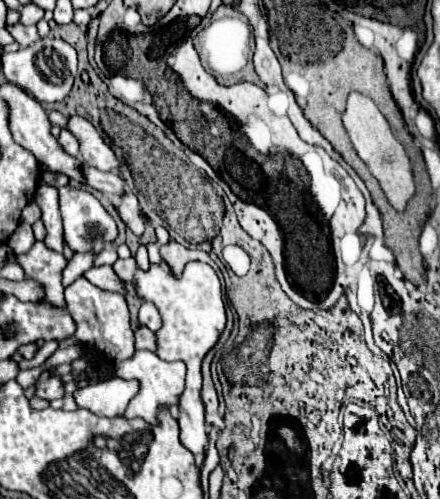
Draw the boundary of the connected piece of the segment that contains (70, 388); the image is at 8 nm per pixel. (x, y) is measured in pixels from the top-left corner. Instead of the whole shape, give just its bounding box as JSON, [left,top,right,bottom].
[50,381,77,411]

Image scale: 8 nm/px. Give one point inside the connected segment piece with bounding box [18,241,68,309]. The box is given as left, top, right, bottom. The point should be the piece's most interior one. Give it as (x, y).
(40, 264)

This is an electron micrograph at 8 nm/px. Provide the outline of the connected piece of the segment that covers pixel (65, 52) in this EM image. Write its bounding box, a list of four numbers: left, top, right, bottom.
[2,39,76,103]

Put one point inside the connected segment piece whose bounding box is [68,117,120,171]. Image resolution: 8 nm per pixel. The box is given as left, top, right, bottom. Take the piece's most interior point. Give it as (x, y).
(95, 151)

